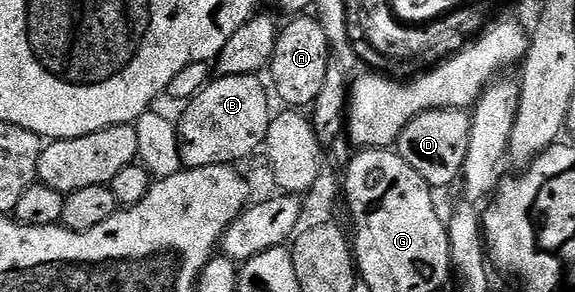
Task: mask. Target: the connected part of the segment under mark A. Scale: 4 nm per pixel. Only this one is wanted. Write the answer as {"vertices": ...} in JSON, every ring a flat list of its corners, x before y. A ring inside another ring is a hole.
{"vertices":[[295,16,288,22,291,23,280,29,277,44,273,48,269,67,272,82,270,85,273,87,274,97,276,99,279,97,284,102,282,104,284,107,310,108,321,93,325,72,332,57,331,46,316,17],[273,85,275,85,275,90]]}

